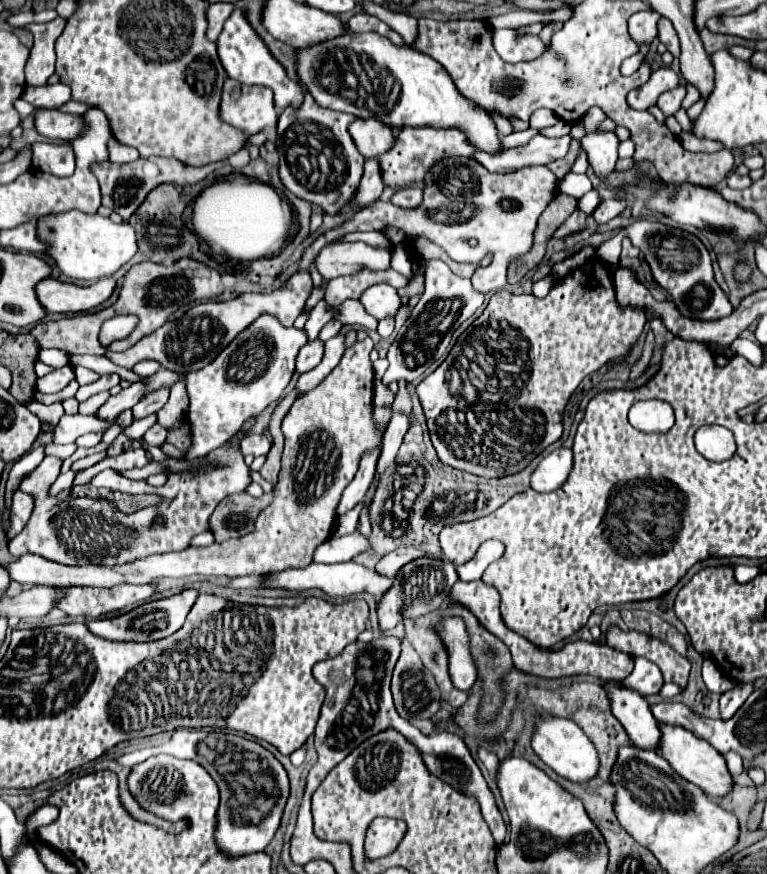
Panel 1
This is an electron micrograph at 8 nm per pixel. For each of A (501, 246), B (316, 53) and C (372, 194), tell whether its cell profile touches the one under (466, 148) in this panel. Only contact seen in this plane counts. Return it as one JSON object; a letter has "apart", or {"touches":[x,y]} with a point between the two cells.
{"A":{"touches":[444,160]},"B":{"touches":[444,128]},"C":{"touches":[381,174]}}

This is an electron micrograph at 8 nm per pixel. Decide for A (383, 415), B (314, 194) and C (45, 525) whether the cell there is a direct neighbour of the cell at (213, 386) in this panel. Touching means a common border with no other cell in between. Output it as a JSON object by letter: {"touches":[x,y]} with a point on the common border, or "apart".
{"A":"apart","B":"apart","C":{"touches":[217,446]}}

